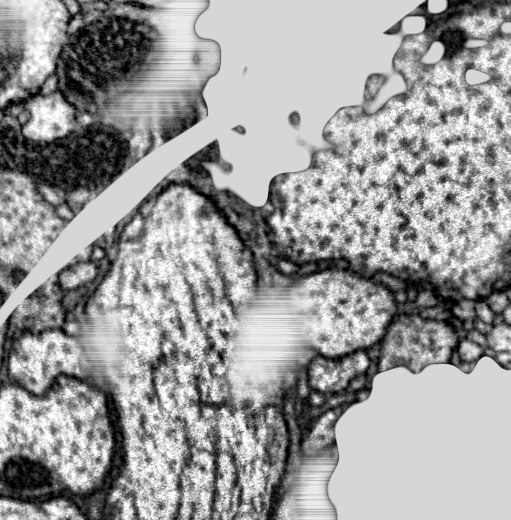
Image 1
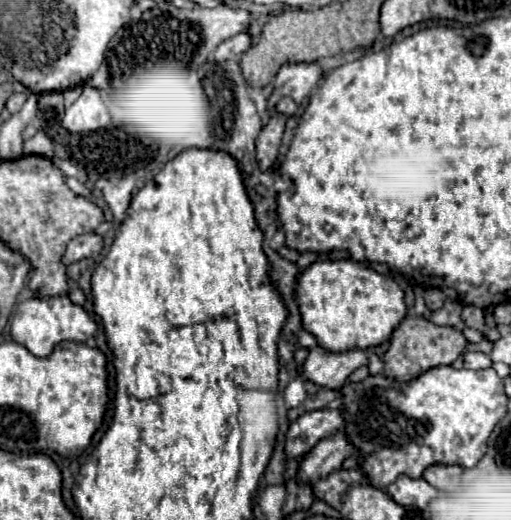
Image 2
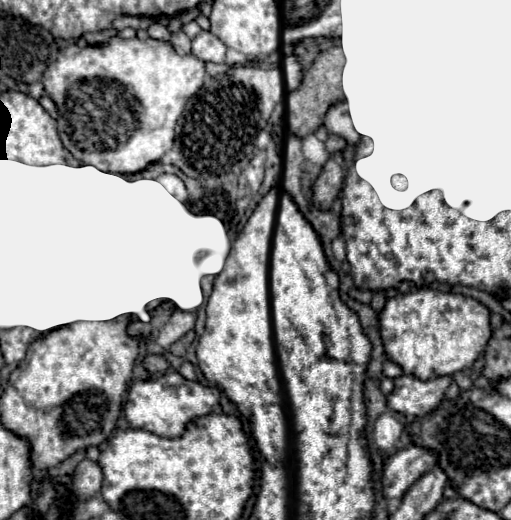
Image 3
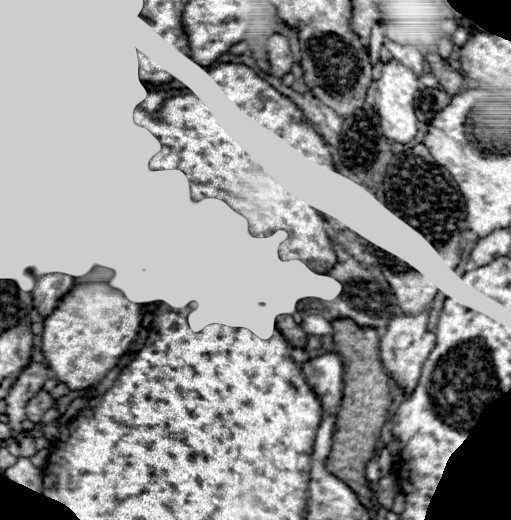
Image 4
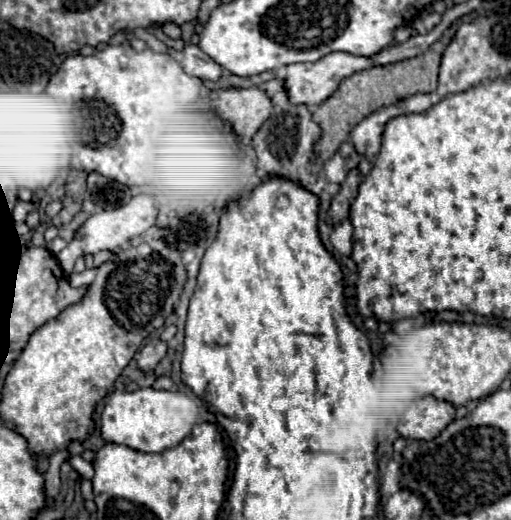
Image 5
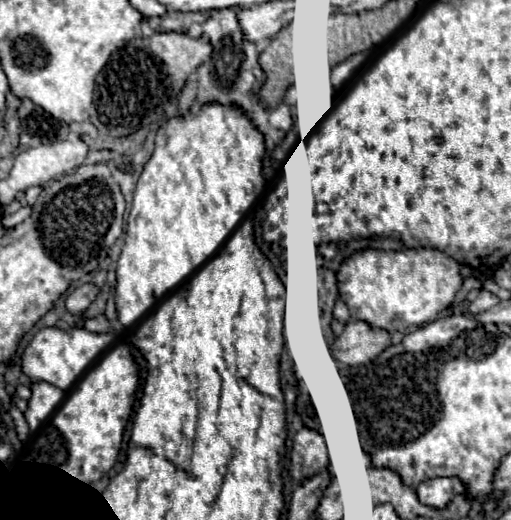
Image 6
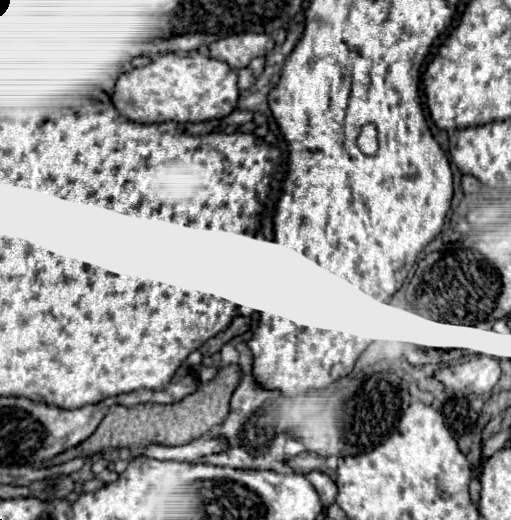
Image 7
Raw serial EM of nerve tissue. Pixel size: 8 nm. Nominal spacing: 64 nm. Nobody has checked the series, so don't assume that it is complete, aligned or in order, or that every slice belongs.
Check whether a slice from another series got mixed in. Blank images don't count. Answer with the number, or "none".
none

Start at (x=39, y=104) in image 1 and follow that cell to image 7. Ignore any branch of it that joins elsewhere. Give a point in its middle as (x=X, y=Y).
(x=478, y=374)

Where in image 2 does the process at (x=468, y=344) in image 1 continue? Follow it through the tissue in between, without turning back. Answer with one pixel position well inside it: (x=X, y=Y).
(x=472, y=360)

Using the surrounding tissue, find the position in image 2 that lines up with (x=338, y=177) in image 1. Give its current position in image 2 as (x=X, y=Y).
(x=351, y=161)

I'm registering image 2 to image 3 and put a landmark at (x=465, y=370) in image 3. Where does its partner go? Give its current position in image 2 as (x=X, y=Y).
(x=379, y=351)

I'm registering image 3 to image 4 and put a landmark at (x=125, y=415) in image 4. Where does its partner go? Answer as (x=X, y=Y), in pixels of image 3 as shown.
(x=500, y=257)

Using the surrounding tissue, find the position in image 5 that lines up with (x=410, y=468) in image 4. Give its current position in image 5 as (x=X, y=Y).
(x=401, y=15)

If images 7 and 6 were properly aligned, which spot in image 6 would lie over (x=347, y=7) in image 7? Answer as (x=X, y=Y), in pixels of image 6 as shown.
(x=243, y=415)

